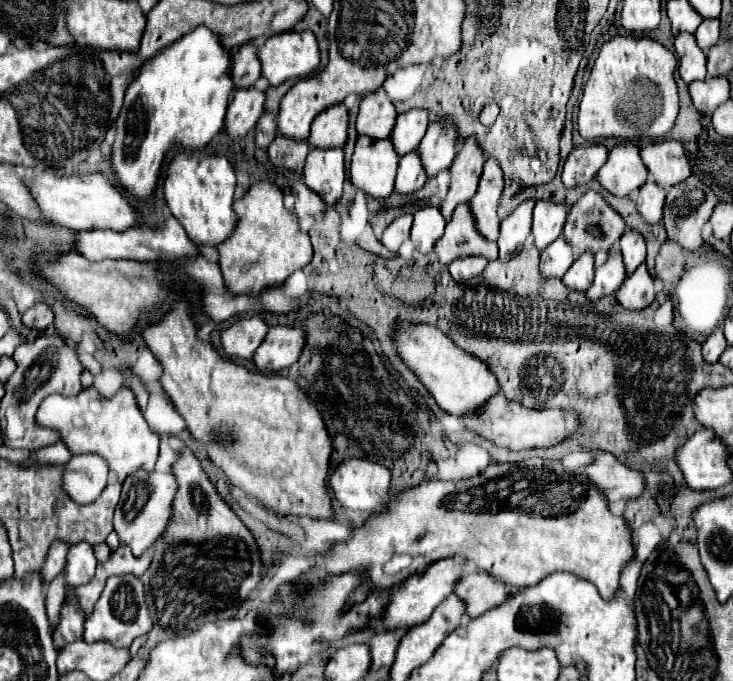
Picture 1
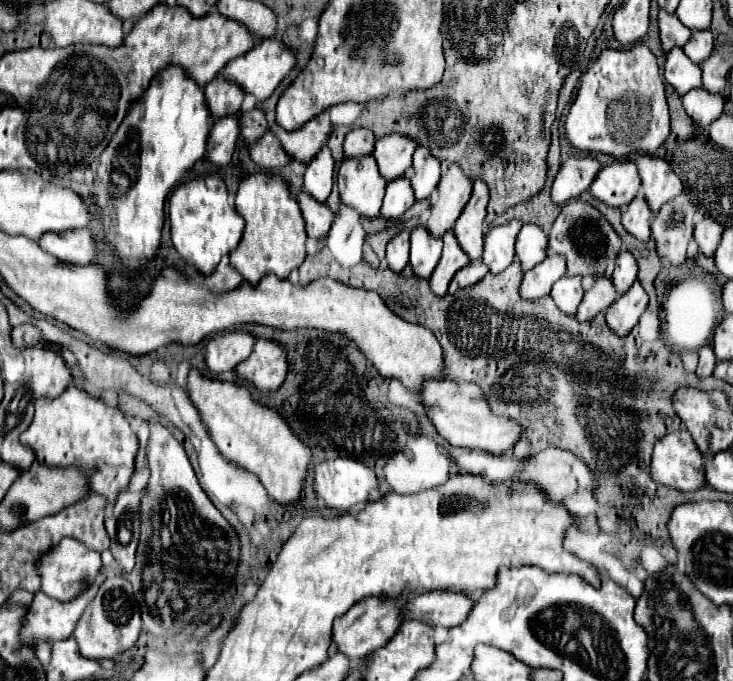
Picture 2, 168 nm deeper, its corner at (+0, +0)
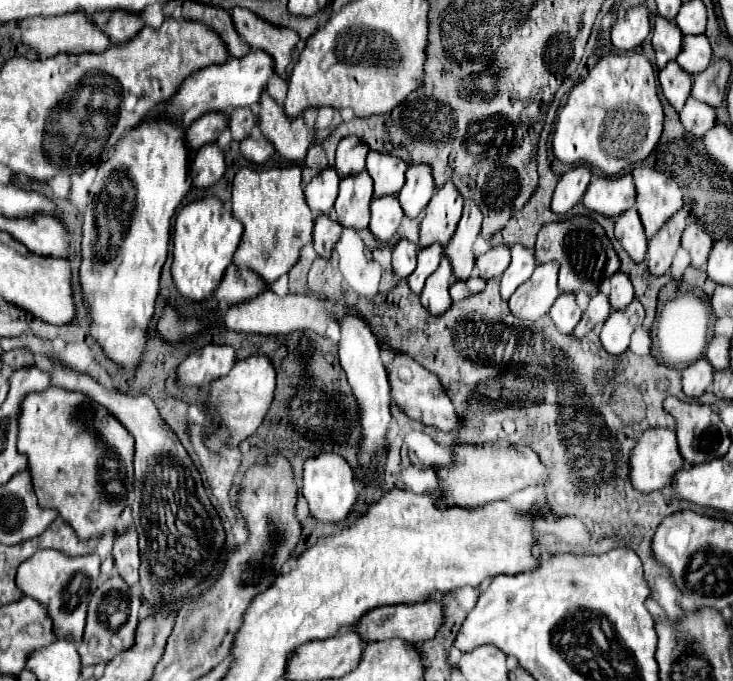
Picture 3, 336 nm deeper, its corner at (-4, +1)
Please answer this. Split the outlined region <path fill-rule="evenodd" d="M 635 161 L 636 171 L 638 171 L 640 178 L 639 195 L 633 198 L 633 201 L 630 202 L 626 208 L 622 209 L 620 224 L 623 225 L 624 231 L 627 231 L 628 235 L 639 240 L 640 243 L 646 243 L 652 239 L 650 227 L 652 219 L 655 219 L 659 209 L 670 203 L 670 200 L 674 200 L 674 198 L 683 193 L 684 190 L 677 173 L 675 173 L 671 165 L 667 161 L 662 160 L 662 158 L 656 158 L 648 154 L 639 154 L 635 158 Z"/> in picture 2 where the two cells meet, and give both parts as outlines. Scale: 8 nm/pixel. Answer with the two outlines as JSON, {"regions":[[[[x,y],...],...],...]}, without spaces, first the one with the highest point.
{"regions":[[[[639,154],[635,161],[640,178],[638,193],[648,204],[652,219],[655,219],[660,208],[684,192],[683,184],[671,165],[662,158]]],[[[637,195],[626,208],[622,209],[620,224],[623,225],[624,231],[627,231],[628,235],[639,240],[640,243],[646,243],[652,239],[650,230],[652,214],[642,196]]]]}

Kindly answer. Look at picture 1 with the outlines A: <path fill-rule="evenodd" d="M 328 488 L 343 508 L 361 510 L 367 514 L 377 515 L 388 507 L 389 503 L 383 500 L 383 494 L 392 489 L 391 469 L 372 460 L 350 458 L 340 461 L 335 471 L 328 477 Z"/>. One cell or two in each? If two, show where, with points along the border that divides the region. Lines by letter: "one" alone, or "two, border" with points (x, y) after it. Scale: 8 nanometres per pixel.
A: one

